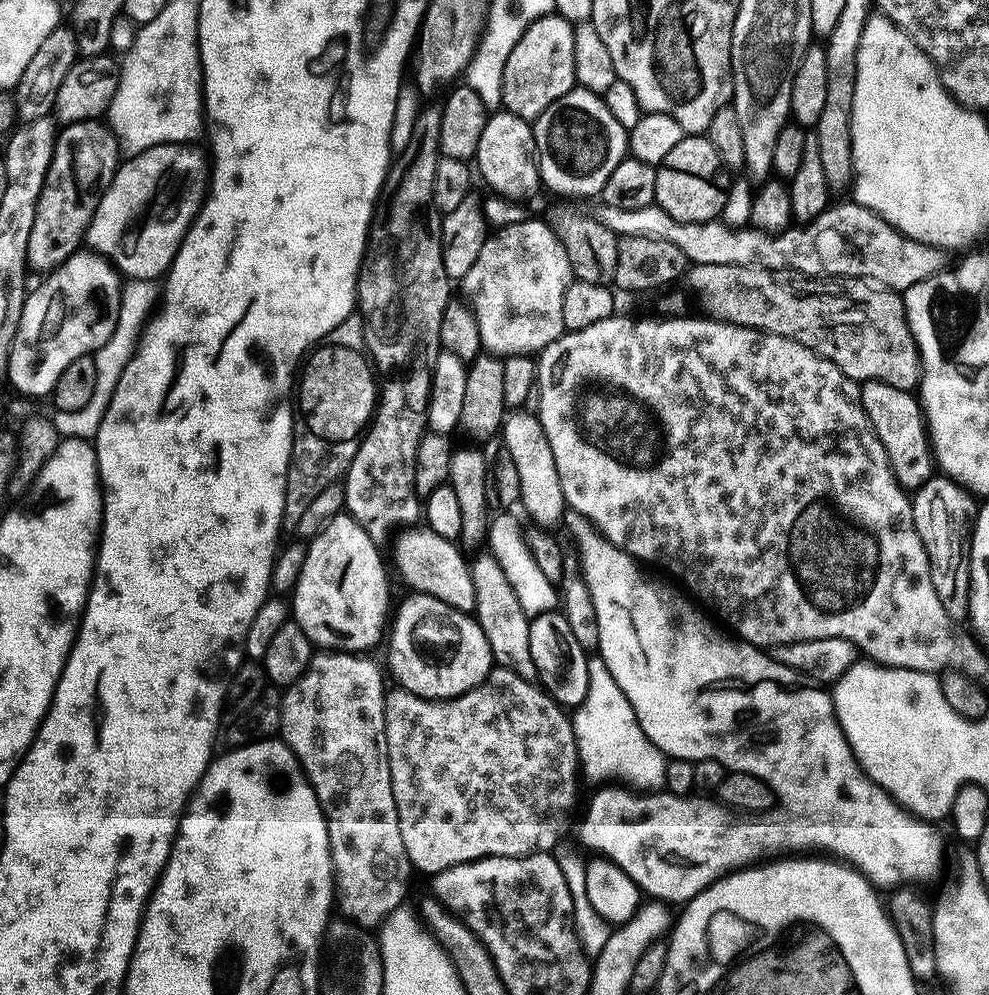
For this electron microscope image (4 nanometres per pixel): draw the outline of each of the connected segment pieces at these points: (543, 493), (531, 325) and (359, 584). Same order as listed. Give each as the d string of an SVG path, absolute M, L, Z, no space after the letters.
M512 410L505 415L502 425L502 439L506 450L510 450L510 458L514 458L514 466L518 466L518 482L520 483L519 503L524 504L533 525L551 529L565 519L566 505L562 494L562 482L558 482L558 470L554 466L554 450L550 450L550 442L546 442L546 430L542 430L539 415L532 416L528 410Z
M533 218L506 225L492 233L485 239L482 250L478 250L474 266L470 266L462 281L462 287L468 291L466 298L478 318L481 345L489 353L501 358L539 353L547 344L565 333L562 294L566 294L572 276L572 267L568 265L568 251L556 236L555 227L551 223L543 224Z
M347 514L333 516L307 545L304 564L290 596L290 612L306 638L320 650L363 653L372 650L380 640L380 630L386 624L384 614L388 604L388 578L380 561L377 541L368 535L364 525Z

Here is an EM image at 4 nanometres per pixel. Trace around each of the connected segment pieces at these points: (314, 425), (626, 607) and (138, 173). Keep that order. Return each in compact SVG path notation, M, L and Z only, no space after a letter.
M349 346L342 352L340 360L334 360L328 382L318 382L318 398L314 398L314 402L306 396L298 396L298 412L304 415L304 428L321 442L333 440L340 444L343 440L354 439L356 435L359 437L369 427L378 407L376 378L377 373L369 357L359 347Z
M575 514L569 515L566 524L572 527L578 540L578 554L581 558L581 567L584 574L584 581L590 590L590 598L594 602L594 614L598 618L598 655L606 662L610 674L614 674L614 682L626 694L646 738L658 746L665 757L673 760L716 760L728 772L745 772L754 774L760 780L765 780L768 787L772 789L775 799L780 804L781 812L777 816L773 814L765 815L763 818L744 818L741 819L735 811L729 810L719 802L708 800L692 800L683 795L673 795L667 790L652 790L647 794L631 790L627 792L624 788L600 788L592 796L592 801L588 804L588 809L584 812L584 821L580 824L580 840L589 848L596 852L603 859L611 861L621 871L625 872L630 879L639 886L641 893L650 895L660 902L667 902L669 905L683 905L694 897L704 888L708 888L714 881L721 879L729 874L735 873L743 864L748 864L751 860L760 860L763 856L779 857L781 854L798 854L803 850L810 850L815 845L818 848L826 848L845 858L851 867L857 872L868 877L869 881L877 889L891 889L897 882L920 882L916 880L928 880L940 868L940 836L935 832L931 823L919 818L913 818L905 812L891 796L883 789L877 787L871 778L864 773L864 769L857 763L848 740L844 737L839 724L836 722L836 707L832 705L831 695L823 687L808 686L812 688L792 688L792 683L798 680L798 674L786 666L782 666L777 660L772 659L767 651L761 650L755 644L748 644L745 640L733 638L731 635L723 636L706 617L705 613L687 595L679 596L672 588L667 588L664 584L659 584L656 580L648 580L648 576L638 567L637 561L622 548L614 548L610 543L603 540L596 530L582 516Z
M191 143L159 144L150 146L150 150L137 156L128 156L117 168L110 186L104 189L98 210L88 224L86 244L93 248L89 248L93 253L111 262L116 272L128 280L159 281L172 265L172 259L176 257L193 218L200 213L200 206L208 191L210 164L205 153L203 156L192 147Z

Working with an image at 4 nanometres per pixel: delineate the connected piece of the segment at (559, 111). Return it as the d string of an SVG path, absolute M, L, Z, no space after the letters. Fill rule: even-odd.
M579 86L572 89L571 92L567 92L562 98L558 98L555 102L549 106L541 114L540 117L534 122L532 129L534 138L536 139L536 159L540 166L540 178L543 187L549 188L552 192L561 192L564 196L596 196L599 197L604 191L606 186L606 178L610 178L610 174L614 174L614 166L618 166L626 158L628 152L628 132L622 126L618 126L618 121L614 119L614 114L610 114L610 110L604 104L603 99L597 93L586 90Z

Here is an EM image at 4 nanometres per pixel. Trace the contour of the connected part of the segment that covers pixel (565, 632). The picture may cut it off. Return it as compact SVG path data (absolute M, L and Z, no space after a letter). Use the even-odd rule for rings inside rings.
M559 611L533 616L530 620L530 658L534 658L536 680L557 704L565 709L575 709L588 693L589 653L574 638L566 618Z

